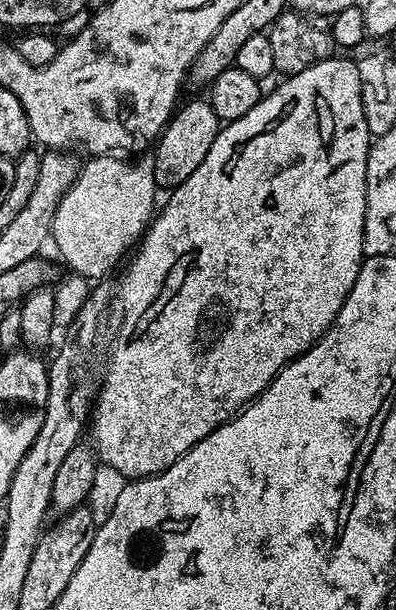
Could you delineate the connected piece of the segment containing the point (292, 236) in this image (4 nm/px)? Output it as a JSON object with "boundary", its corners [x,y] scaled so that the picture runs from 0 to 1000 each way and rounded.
{"boundary":[[[816,98],[773,115],[710,130],[710,138],[687,152],[659,156],[652,174],[611,193],[573,198],[540,226],[530,252],[510,259],[510,272],[470,292],[447,308],[422,316],[424,330],[391,349],[389,359],[364,380],[343,421],[323,433],[313,454],[298,466],[298,498],[313,503],[313,520],[273,584],[273,611],[250,631],[237,667],[227,677],[230,726],[242,746],[313,784],[396,780],[419,770],[460,744],[470,744],[510,718],[576,693],[619,662],[634,662],[677,630],[740,587],[760,584],[798,562],[821,541],[854,521],[864,495],[884,482],[904,456],[904,443],[924,425],[919,418],[919,366],[924,364],[924,272],[934,221],[924,187],[917,185],[914,111],[889,98]]]}

